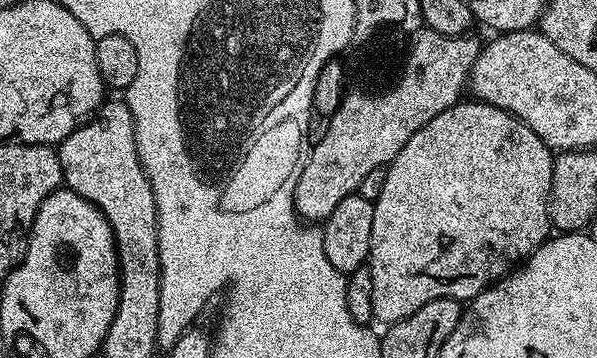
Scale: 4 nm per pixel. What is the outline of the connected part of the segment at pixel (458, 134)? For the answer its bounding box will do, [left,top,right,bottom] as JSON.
[368,98,555,326]

